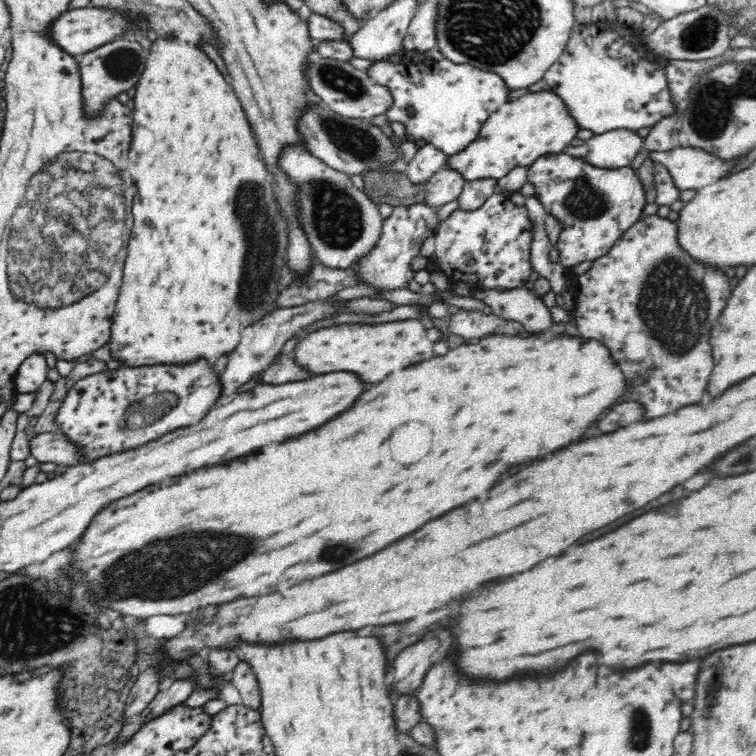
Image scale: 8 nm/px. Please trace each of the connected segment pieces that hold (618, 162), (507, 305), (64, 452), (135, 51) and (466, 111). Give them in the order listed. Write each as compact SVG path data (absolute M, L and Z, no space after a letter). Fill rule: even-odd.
M620 129L592 135L584 144L568 146L563 152L586 164L610 170L629 166L642 148L643 138L634 130Z
M524 287L514 290L486 288L476 292L474 297L490 306L492 313L508 323L520 323L530 335L542 334L552 326L550 311L542 298Z
M59 431L43 432L28 439L29 455L38 463L80 464L77 448Z
M116 38L90 52L77 55L77 65L81 78L81 112L83 118L94 120L102 116L106 102L114 100L122 92L137 86L147 59L147 52L135 40Z
M382 59L373 61L364 71L373 82L388 88L392 95L391 105L384 111L384 116L389 124L398 129L400 139L395 143L397 157L379 166L381 172L389 174L405 172L406 166L422 146L434 146L446 156L462 150L463 146L478 136L482 123L490 114L506 102L506 94L510 91L503 84L502 79L493 72L478 70L469 64L454 64L446 59L419 63L402 62L402 60L396 63L392 59Z

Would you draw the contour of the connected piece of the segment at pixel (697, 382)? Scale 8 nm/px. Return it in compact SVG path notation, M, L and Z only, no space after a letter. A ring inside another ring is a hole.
M656 214L640 218L622 232L608 254L600 256L590 270L572 279L576 301L571 317L576 324L576 336L582 340L596 340L608 350L624 376L622 400L642 404L644 420L670 414L702 400L714 371L708 334L730 299L733 288L724 273L706 270L678 247L678 225L675 221Z

